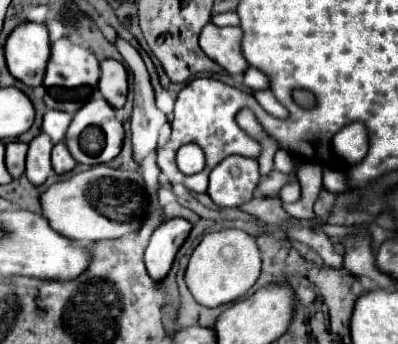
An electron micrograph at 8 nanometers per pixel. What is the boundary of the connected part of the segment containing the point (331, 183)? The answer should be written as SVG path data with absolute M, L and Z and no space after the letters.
M325 166L323 168L323 188L327 188L329 192L337 192L337 194L345 192L347 190L347 182L345 182L343 172Z

